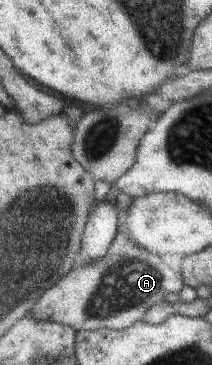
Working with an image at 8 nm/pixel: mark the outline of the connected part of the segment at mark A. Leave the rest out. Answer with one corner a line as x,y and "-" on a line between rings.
144,250
133,257
111,255
75,266
37,301
28,316
73,327
77,333
103,328
122,330
144,321
150,307
163,303
171,293
180,294
185,286
182,272
172,269
157,254

